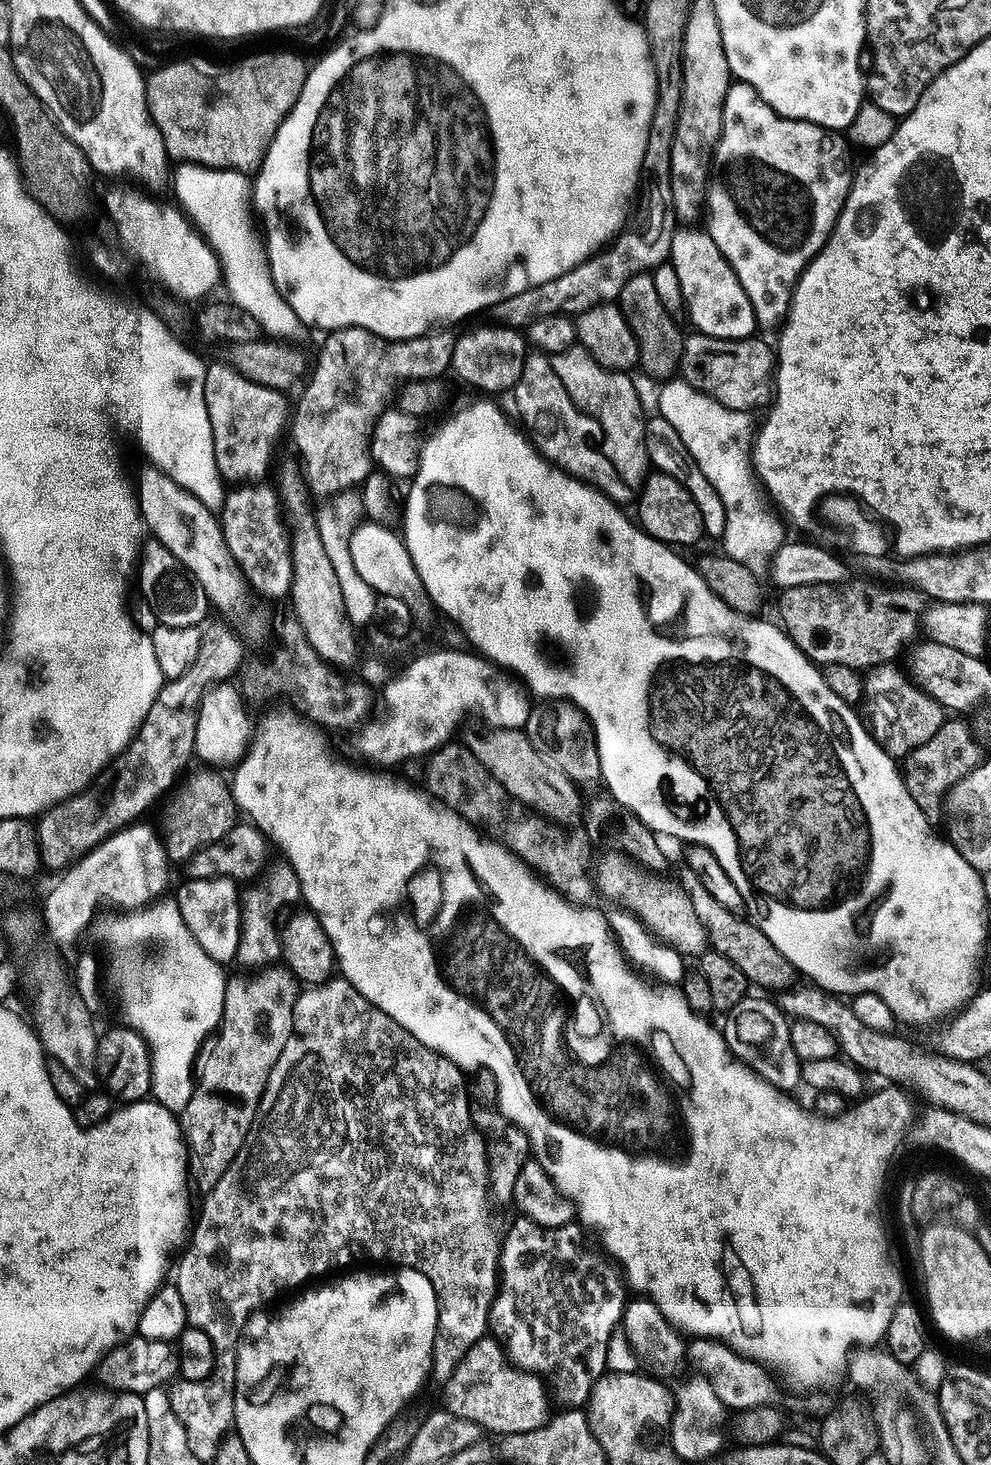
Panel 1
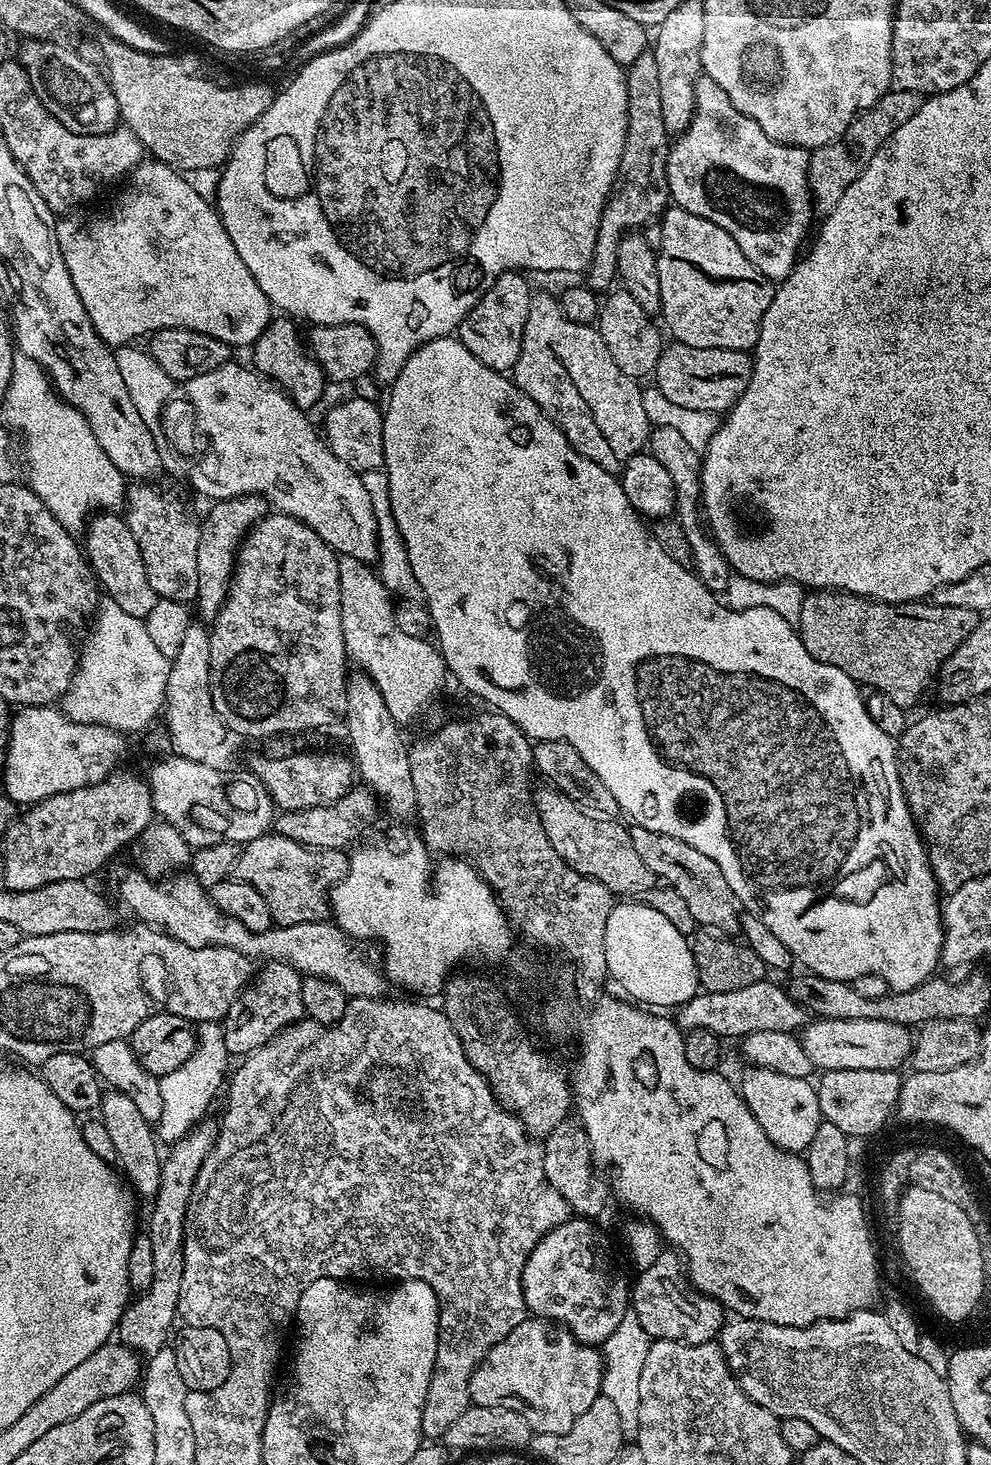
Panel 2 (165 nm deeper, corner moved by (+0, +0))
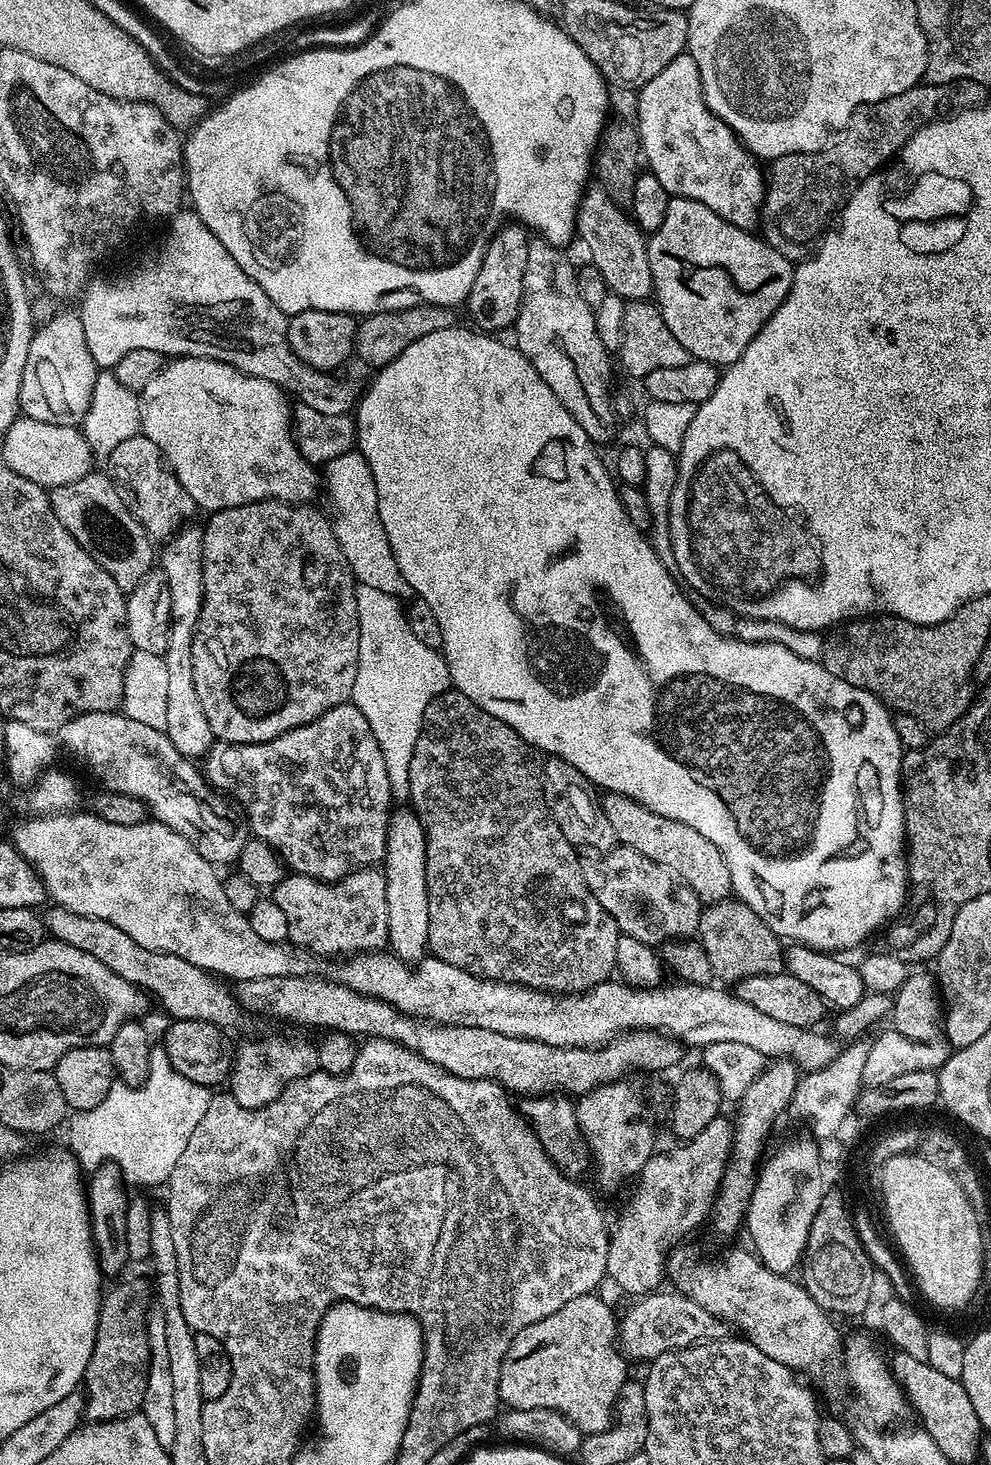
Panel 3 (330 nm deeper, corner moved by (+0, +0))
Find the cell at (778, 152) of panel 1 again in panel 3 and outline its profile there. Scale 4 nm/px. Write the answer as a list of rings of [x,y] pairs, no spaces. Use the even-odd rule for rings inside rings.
[[[681,54],[641,86],[637,96],[640,97],[636,100],[634,120],[640,134],[640,151],[647,171],[653,172],[658,182],[666,186],[669,197],[685,196],[694,202],[702,202],[702,206],[710,206],[710,210],[726,218],[726,222],[739,228],[755,229],[760,223],[760,206],[764,202],[765,169],[761,161],[740,143],[730,126],[704,105],[698,62],[694,62],[692,56]]]

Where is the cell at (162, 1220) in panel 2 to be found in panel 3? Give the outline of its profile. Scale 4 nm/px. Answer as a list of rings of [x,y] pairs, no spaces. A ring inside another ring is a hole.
[[[140,1276],[124,1279],[117,1279],[113,1283],[117,1284],[103,1293],[94,1350],[84,1371],[84,1410],[92,1422],[117,1420],[141,1411],[146,1394],[148,1359],[152,1356],[148,1349],[148,1313],[154,1304],[154,1288]]]

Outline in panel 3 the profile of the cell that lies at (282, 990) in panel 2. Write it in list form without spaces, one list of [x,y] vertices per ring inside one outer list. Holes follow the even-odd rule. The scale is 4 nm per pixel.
[[[264,1036],[261,1040],[248,1040],[237,1047],[232,1062],[230,1094],[243,1108],[265,1108],[284,1092],[287,1084],[306,1078],[320,1068],[315,1047],[304,1040],[291,1040],[288,1036]]]

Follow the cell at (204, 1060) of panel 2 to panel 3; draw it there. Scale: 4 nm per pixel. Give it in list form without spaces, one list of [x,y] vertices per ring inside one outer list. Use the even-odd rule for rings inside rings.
[[[163,1050],[153,1051],[150,1066],[152,1069],[148,1071],[148,1078],[141,1088],[123,1082],[112,1084],[110,1094],[106,1094],[106,1098],[102,1098],[94,1110],[75,1113],[67,1121],[67,1147],[85,1173],[95,1173],[101,1164],[117,1164],[129,1185],[167,1185],[174,1166],[178,1166],[178,1158],[182,1158],[182,1150],[186,1150],[186,1142],[190,1142],[190,1134],[194,1134],[198,1122],[202,1122],[202,1114],[206,1114],[210,1092],[205,1085],[190,1082],[190,1078],[172,1071]]]

